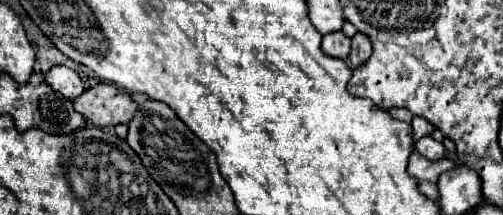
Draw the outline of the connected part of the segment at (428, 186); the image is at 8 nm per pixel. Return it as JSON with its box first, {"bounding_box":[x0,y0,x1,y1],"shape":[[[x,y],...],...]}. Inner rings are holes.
{"bounding_box":[408,151,454,199],"shape":[[[418,151],[412,153],[410,157],[410,163],[408,163],[408,169],[410,169],[410,175],[414,175],[418,179],[418,187],[420,191],[430,197],[430,199],[438,199],[438,177],[452,169],[454,167],[454,161],[452,159],[440,159],[440,161],[428,161],[424,159]]]}

